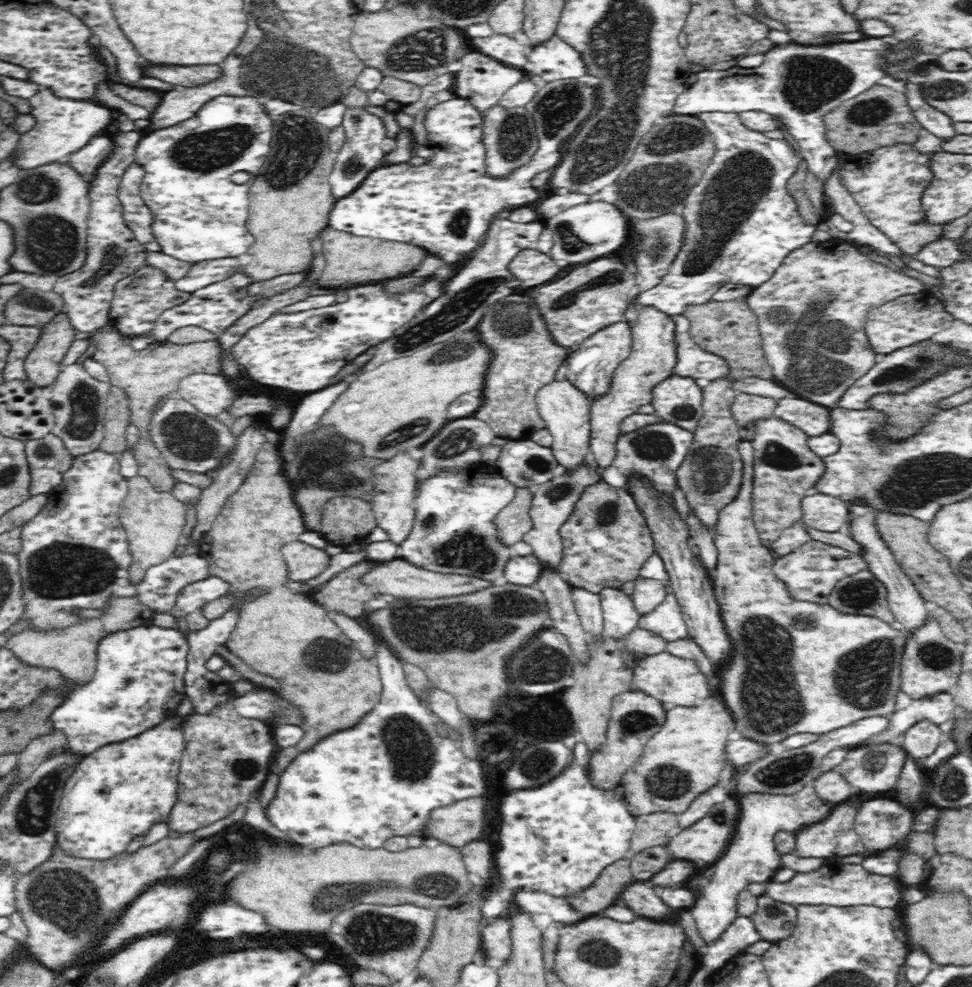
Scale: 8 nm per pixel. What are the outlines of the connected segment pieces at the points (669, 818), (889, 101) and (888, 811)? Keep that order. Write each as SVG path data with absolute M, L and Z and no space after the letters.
M671 812L651 813L635 817L637 827L629 846L630 855L638 854L650 847L668 844L671 836L679 829L679 815Z
M880 85L872 86L858 97L843 100L834 111L823 116L823 121L827 125L828 142L839 154L863 154L865 150L898 142L914 143L928 132L914 116L906 95Z
M868 800L860 804L856 812L856 832L864 844L868 844L868 857L902 845L907 834L913 830L912 811L896 801Z

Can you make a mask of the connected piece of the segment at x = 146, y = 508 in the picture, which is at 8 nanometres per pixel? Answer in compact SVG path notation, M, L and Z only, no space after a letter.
M143 476L129 478L129 492L119 508L122 526L127 532L130 558L133 560L129 569L130 582L138 584L145 576L148 568L173 558L178 549L178 538L186 524L187 506L180 503L170 491L158 492L151 482Z

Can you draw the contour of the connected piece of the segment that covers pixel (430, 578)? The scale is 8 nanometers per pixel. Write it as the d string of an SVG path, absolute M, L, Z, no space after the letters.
M400 558L389 562L376 563L374 570L368 572L368 575L363 577L362 582L368 584L368 586L374 586L380 594L392 594L392 596L400 599L409 598L416 600L447 599L453 596L467 595L492 585L489 580L484 580L483 578L431 572L413 566Z

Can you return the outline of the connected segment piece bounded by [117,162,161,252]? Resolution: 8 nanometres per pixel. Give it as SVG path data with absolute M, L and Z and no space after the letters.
M132 163L122 175L117 195L123 206L124 221L135 234L136 240L144 245L146 251L158 252L161 246L153 236L153 213L140 194L144 175L145 170L138 163Z

